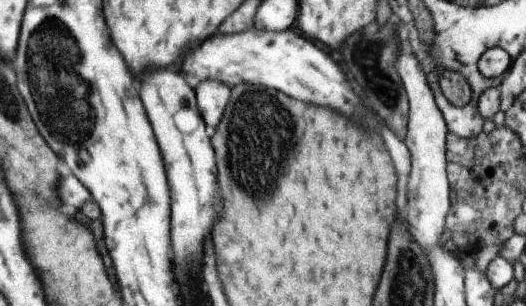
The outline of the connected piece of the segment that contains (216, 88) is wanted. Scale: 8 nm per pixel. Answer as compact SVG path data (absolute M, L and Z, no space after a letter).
M205 80L199 82L196 89L197 105L203 119L207 121L207 125L217 127L229 103L230 87L217 80Z

